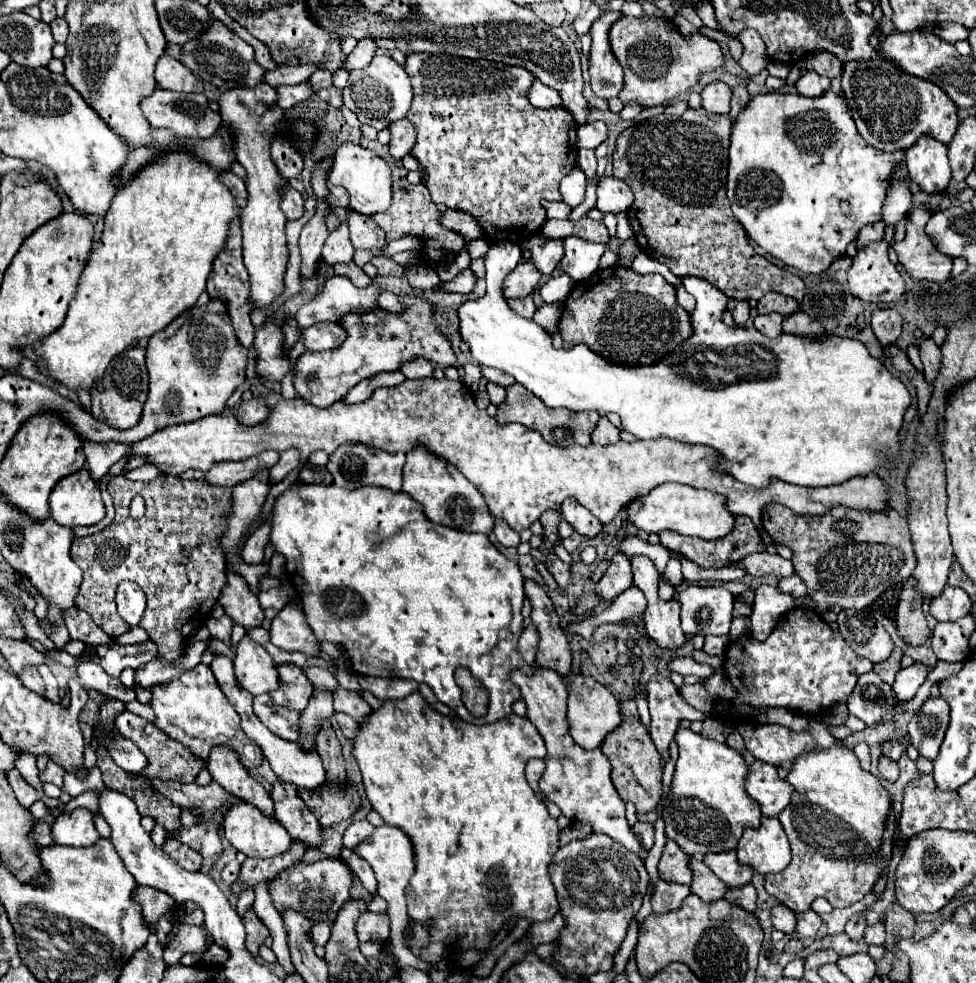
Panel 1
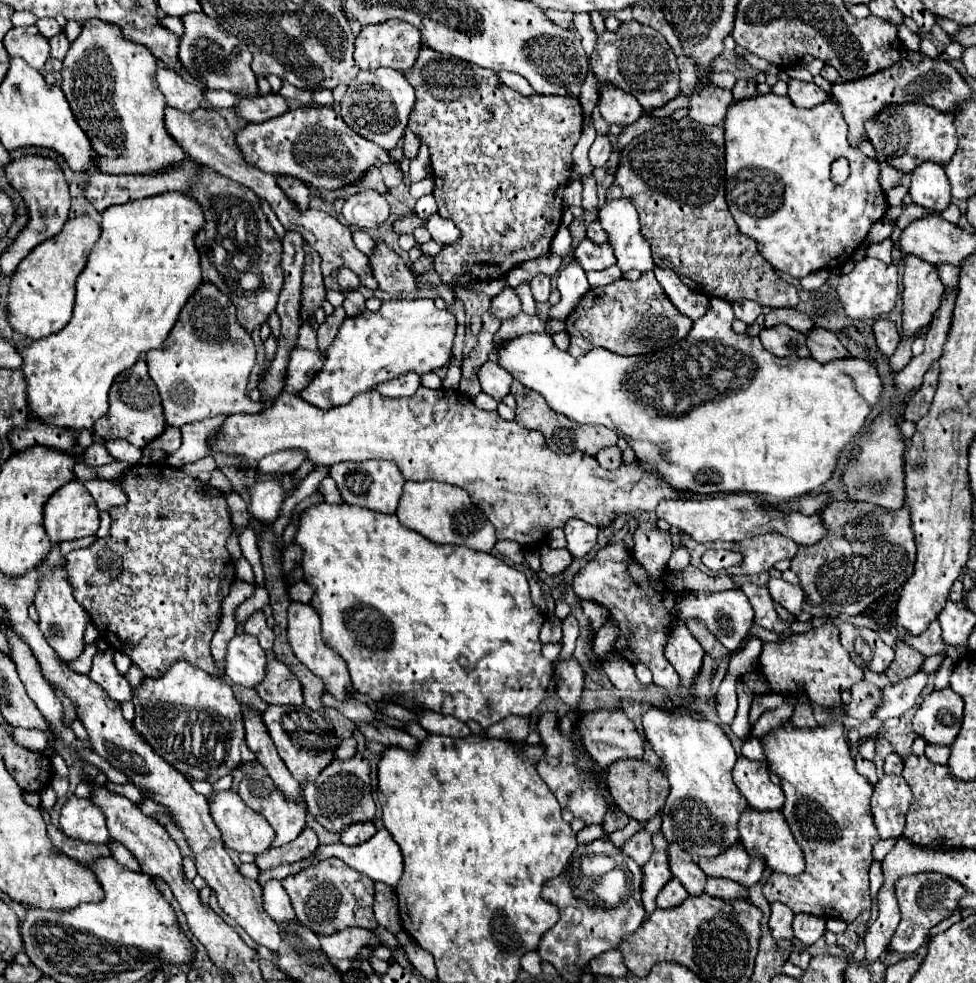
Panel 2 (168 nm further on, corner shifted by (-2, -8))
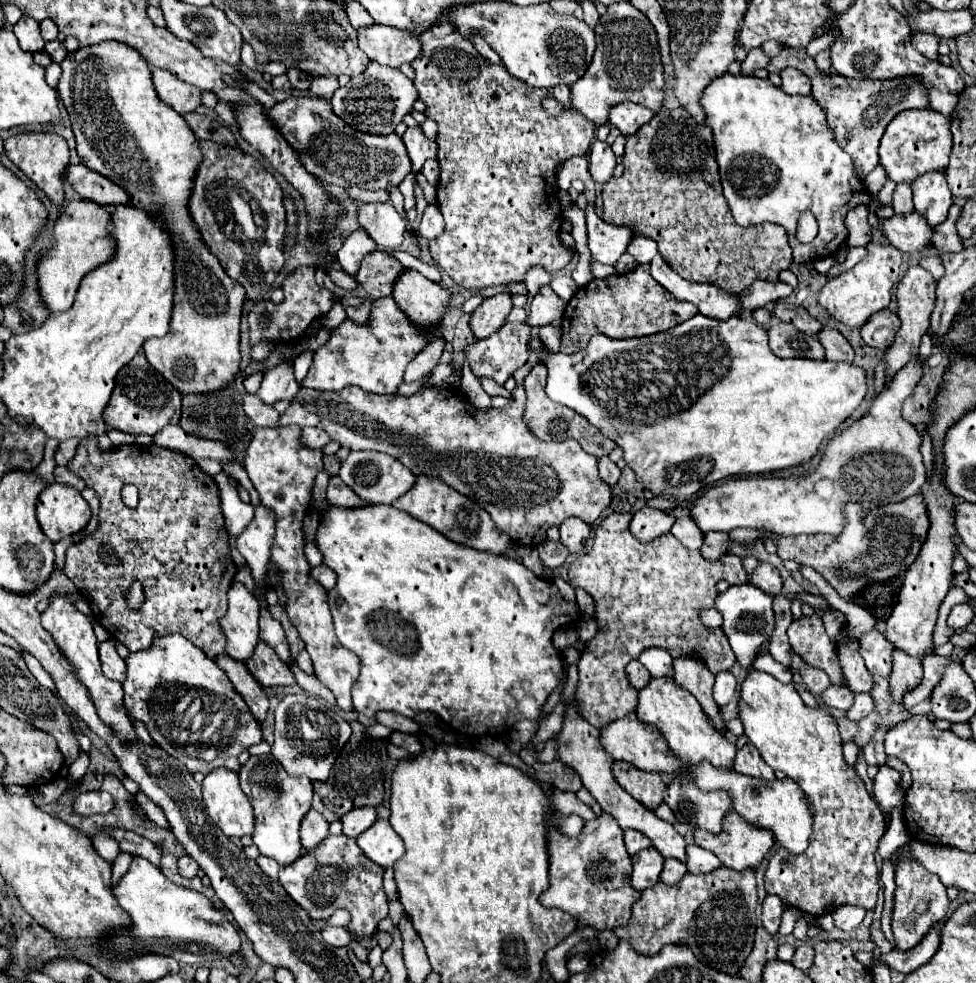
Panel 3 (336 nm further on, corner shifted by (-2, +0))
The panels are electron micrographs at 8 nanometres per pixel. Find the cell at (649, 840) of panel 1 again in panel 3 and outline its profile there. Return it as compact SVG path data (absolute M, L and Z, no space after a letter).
M626 830L624 832L624 840L626 840L626 850L630 854L636 854L636 852L640 852L640 850L650 846L650 840L642 832L636 832L636 830Z

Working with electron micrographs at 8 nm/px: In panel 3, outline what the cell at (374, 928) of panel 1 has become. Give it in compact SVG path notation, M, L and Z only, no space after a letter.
M324 928L322 930L322 938L330 944L330 946L348 946L350 944L350 932L346 928Z

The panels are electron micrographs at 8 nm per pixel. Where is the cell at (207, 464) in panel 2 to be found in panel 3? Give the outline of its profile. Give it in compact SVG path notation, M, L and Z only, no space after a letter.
M260 504L256 506L252 524L248 524L248 528L244 528L244 532L238 536L236 548L244 556L246 564L252 568L252 578L264 588L272 540L274 540L274 516Z

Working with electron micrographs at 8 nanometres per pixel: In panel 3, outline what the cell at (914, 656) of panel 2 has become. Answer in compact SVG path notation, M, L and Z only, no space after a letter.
M894 650L894 668L890 674L890 696L902 700L906 692L912 692L922 682L922 666L912 656Z

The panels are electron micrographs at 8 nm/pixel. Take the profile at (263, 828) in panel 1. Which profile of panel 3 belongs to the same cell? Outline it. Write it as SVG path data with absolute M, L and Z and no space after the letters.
M216 768L202 782L202 798L210 818L228 838L252 834L252 806L240 790L238 774Z

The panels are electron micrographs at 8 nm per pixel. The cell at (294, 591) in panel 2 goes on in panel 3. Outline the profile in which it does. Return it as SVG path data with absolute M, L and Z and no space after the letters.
M324 564L312 568L312 576L326 588L326 590L332 590L336 586L336 572Z

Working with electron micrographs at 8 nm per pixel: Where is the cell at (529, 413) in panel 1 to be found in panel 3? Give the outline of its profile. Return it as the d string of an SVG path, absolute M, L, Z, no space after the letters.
M536 364L532 368L532 372L524 378L524 390L526 390L526 408L524 408L524 424L526 428L542 442L552 442L552 440L566 440L566 438L574 438L580 442L580 446L596 456L596 458L602 458L602 456L608 456L616 444L612 444L612 440L608 440L598 428L592 428L592 424L588 424L588 420L584 420L584 416L580 416L578 412L572 412L568 406L562 406L558 402L552 402L544 388L546 388L546 378L548 378L548 372L546 372L546 366L544 364Z

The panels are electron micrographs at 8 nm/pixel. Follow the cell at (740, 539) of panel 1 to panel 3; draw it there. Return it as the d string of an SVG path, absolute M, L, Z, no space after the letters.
M708 532L708 534L704 536L702 552L704 552L706 558L718 560L718 556L722 556L722 552L728 552L728 534Z

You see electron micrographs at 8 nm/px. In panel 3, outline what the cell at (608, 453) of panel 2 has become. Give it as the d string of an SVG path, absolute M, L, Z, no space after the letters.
M606 456L598 460L598 468L600 468L600 478L608 484L608 486L616 486L618 476L620 476L620 468Z

